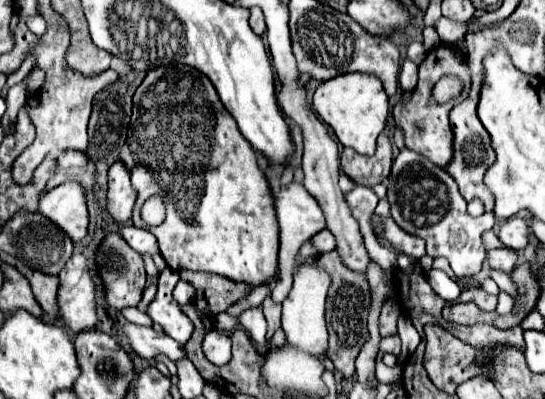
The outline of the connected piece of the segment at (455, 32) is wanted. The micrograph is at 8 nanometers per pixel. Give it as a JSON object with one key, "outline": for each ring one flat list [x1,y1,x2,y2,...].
{"outline":[[441,17,441,19,435,23,435,31,439,33,441,41,443,41,443,43,449,43,449,45,453,45,453,43,459,41,459,39,463,39,465,33,467,33,467,29,469,29,469,23,467,23,465,27,459,27,455,21,449,21,449,19,445,19,445,17]]}

